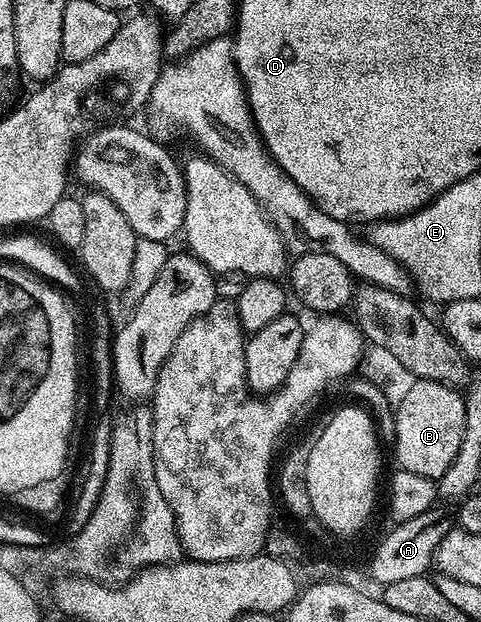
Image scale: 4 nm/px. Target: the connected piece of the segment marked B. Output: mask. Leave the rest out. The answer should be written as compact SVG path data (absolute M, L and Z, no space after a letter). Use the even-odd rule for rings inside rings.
M434 380L412 381L413 385L405 392L401 401L396 401L395 411L395 442L392 451L397 452L397 460L404 471L411 474L423 474L427 478L440 481L445 475L447 466L455 462L455 454L459 454L459 442L463 442L463 430L465 429L465 398L458 389L448 388Z

